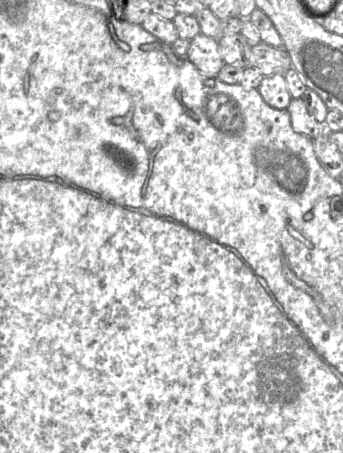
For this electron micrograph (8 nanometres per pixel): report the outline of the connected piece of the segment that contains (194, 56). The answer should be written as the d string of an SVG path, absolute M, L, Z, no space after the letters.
M199 35L192 41L178 39L171 47L177 56L187 57L206 77L217 77L225 65L219 42L212 37Z

